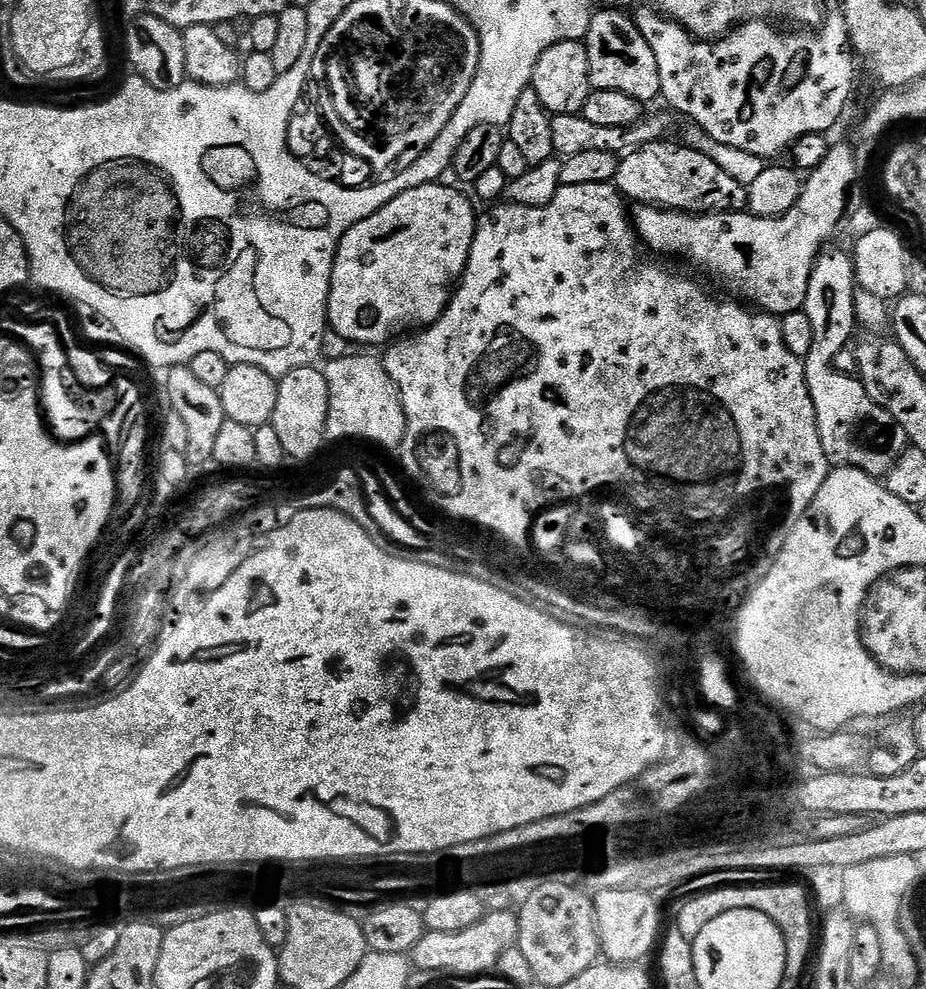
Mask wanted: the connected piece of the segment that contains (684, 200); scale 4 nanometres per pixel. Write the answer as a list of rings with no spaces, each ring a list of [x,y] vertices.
[[[657,141],[633,148],[619,157],[614,187],[625,201],[633,205],[651,204],[657,208],[668,208],[672,212],[742,212],[748,206],[748,190],[742,182],[730,178],[718,162],[691,146],[668,144]]]

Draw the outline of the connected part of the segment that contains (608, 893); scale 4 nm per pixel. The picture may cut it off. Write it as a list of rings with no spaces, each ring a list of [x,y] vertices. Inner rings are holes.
[[[632,886],[618,890],[595,891],[592,897],[601,955],[609,963],[620,967],[643,963],[642,960],[651,951],[655,951],[662,932],[660,906],[657,902],[659,899],[653,893]]]

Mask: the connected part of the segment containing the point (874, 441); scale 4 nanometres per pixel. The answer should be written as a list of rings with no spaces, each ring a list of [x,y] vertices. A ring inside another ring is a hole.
[[[829,247],[821,251],[812,267],[810,282],[806,290],[803,312],[810,318],[814,332],[814,342],[810,354],[803,357],[806,386],[814,402],[814,414],[818,422],[818,438],[822,438],[822,450],[829,465],[838,468],[857,468],[867,476],[887,477],[896,465],[896,459],[906,447],[904,433],[896,426],[896,419],[870,394],[866,394],[864,383],[856,376],[839,373],[832,365],[834,356],[843,348],[849,347],[848,339],[858,328],[856,319],[856,267],[846,251]],[[829,251],[829,252],[828,252]]]

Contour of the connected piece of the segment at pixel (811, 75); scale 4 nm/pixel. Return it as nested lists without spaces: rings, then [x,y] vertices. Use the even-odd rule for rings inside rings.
[[[647,6],[641,7],[634,19],[642,38],[646,38],[650,50],[654,50],[662,100],[674,111],[689,116],[691,123],[714,142],[746,154],[771,158],[785,151],[785,155],[804,136],[831,133],[856,88],[858,57],[850,50],[852,39],[848,37],[848,27],[840,10],[829,16],[827,13],[815,30],[781,30],[762,20],[750,20],[736,25],[719,40],[697,40],[681,24]]]

